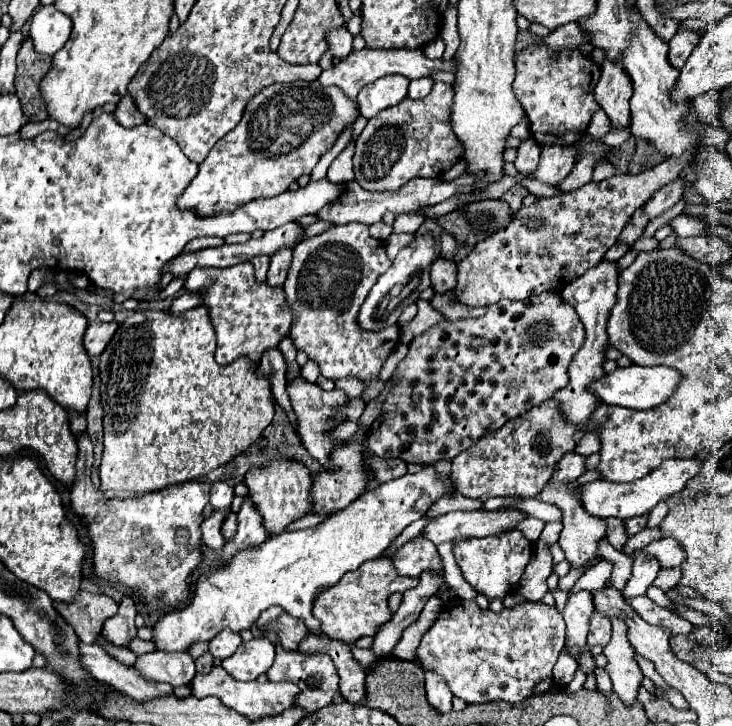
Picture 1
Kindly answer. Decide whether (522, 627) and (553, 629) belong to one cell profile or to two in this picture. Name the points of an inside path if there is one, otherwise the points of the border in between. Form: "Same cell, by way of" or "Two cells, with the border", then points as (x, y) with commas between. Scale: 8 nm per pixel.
Same cell, by way of (535, 624), (552, 630)

